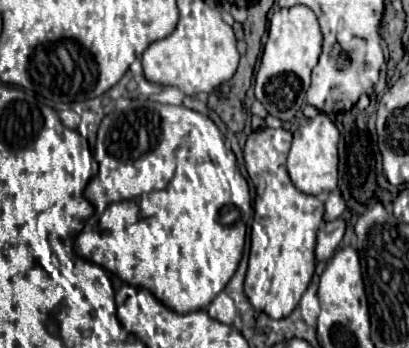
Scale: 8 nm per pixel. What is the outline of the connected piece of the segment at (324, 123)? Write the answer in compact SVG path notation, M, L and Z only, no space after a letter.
M318 114L316 118L308 120L302 128L294 132L294 142L288 154L288 174L292 178L292 184L312 196L324 196L332 190L336 190L338 184L338 128L332 120L328 120L324 114Z

